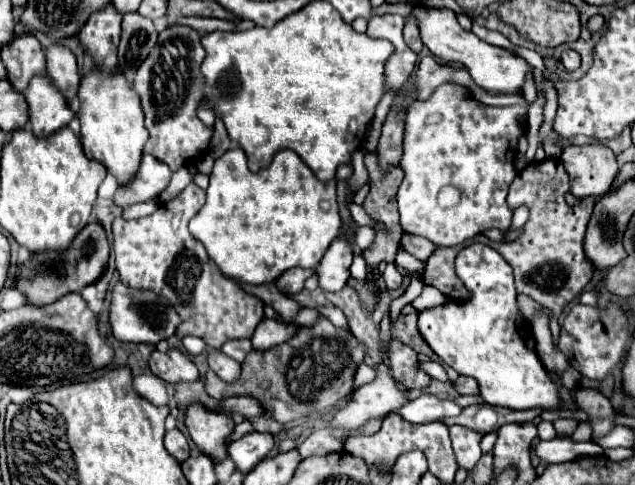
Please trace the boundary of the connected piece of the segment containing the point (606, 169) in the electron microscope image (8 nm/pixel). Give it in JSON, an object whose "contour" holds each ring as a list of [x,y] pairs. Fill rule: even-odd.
{"contour":[[[589,143],[589,145],[581,145],[581,147],[567,145],[567,147],[563,147],[561,161],[571,177],[571,193],[575,197],[587,197],[587,195],[601,197],[601,195],[605,195],[611,189],[611,183],[619,171],[615,153],[603,143]]]}

